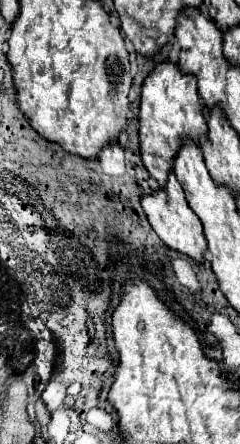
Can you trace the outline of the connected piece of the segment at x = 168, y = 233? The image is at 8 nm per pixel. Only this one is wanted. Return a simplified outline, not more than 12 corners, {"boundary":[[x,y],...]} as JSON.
{"boundary":[[175,174],[143,196],[151,228],[165,246],[205,262],[201,220]]}

